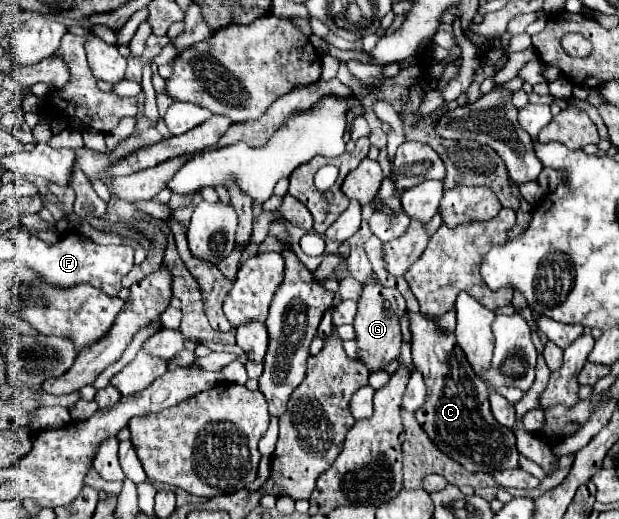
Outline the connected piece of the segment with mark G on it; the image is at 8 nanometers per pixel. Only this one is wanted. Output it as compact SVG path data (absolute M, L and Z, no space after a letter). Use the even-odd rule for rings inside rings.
M370 280L362 284L362 294L358 300L358 314L354 320L356 328L356 342L358 342L358 354L360 360L366 364L368 370L380 370L386 362L398 358L400 354L400 318L406 314L406 300L396 288L386 288L378 284L378 280ZM388 302L388 306L384 306Z

